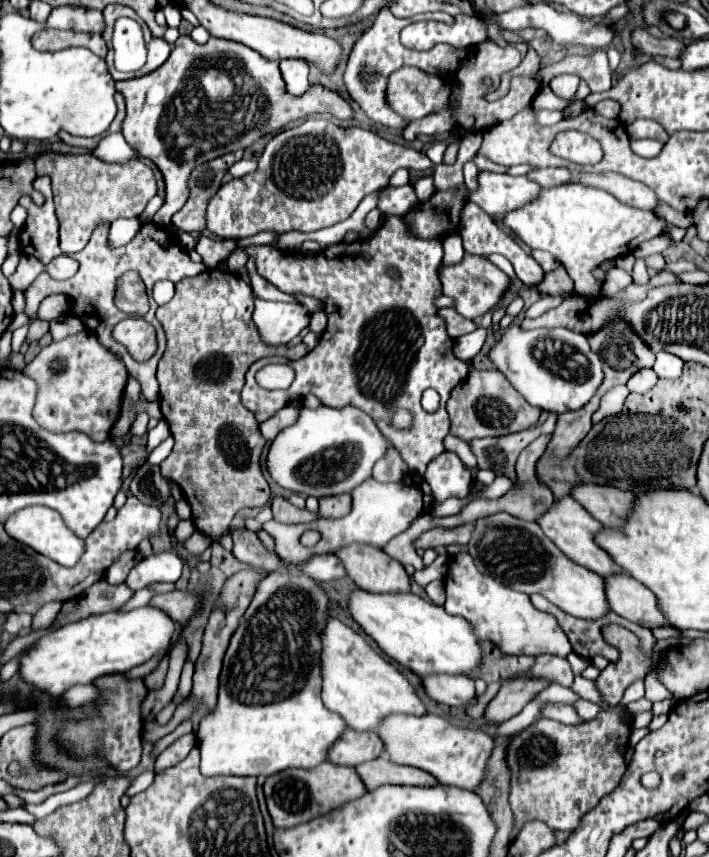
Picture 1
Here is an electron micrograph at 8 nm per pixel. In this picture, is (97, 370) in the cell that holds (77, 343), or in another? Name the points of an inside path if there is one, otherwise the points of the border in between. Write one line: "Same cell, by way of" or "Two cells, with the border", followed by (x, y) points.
Same cell, by way of (95, 363)

